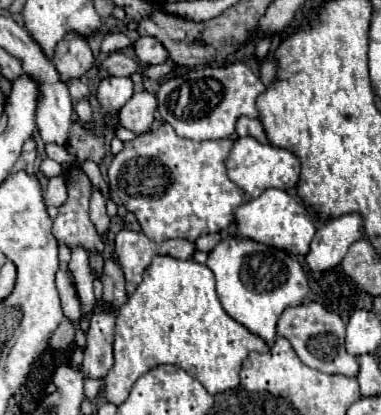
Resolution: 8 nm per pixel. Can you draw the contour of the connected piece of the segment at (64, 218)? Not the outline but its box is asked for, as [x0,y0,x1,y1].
[53,166,103,252]

